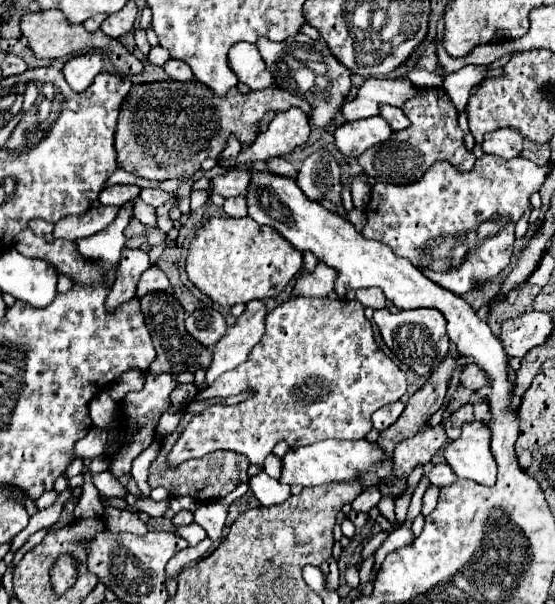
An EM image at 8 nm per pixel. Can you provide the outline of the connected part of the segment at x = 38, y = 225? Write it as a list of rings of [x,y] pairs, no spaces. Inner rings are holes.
[[[33,218],[33,220],[29,222],[29,228],[31,228],[37,236],[47,236],[47,234],[53,232],[53,224],[51,224],[51,222],[45,222],[43,218]]]

